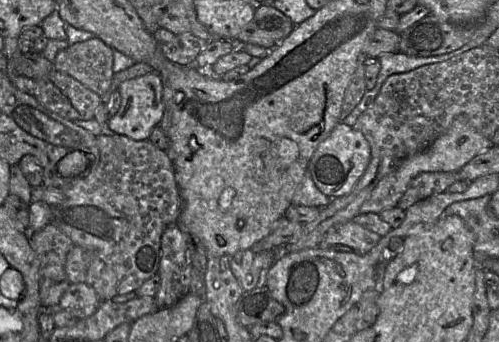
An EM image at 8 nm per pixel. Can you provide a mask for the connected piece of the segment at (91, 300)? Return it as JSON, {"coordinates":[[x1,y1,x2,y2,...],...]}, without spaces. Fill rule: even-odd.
{"coordinates":[[85,283,70,284,59,305,78,319,92,316,98,309,101,300,96,291]]}

